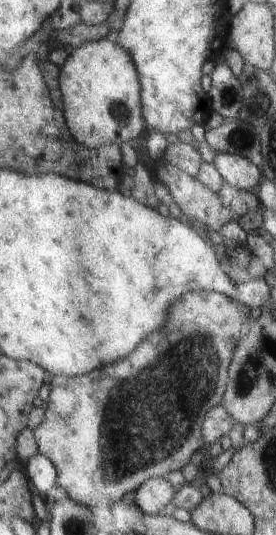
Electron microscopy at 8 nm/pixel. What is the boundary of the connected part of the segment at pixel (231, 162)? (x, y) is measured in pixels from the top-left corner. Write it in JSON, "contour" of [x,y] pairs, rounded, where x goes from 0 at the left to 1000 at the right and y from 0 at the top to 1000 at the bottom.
{"contour":[[[786,286],[779,314],[808,331],[812,340],[851,351],[928,359],[942,342],[942,320],[902,297],[848,288]]]}

